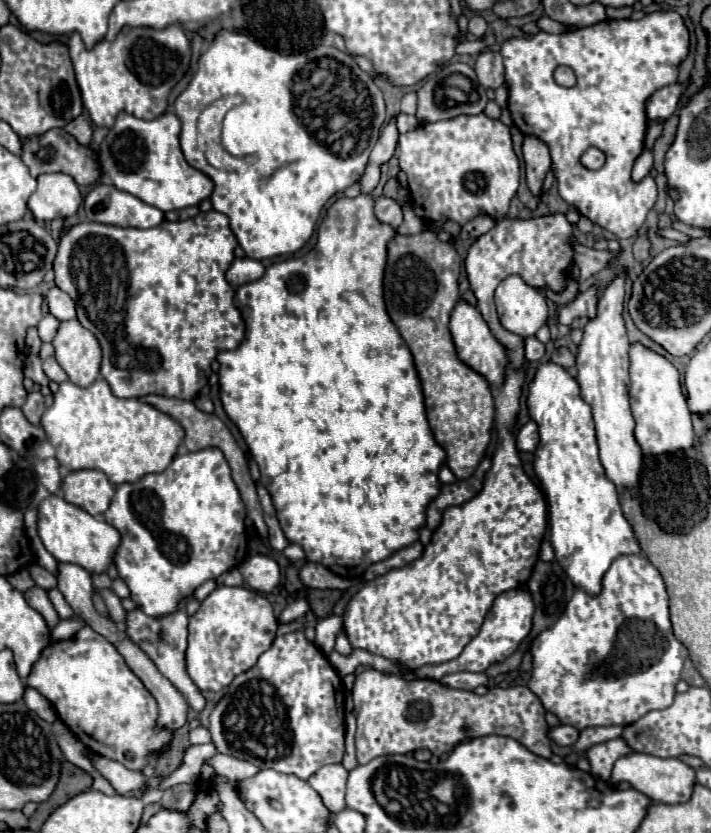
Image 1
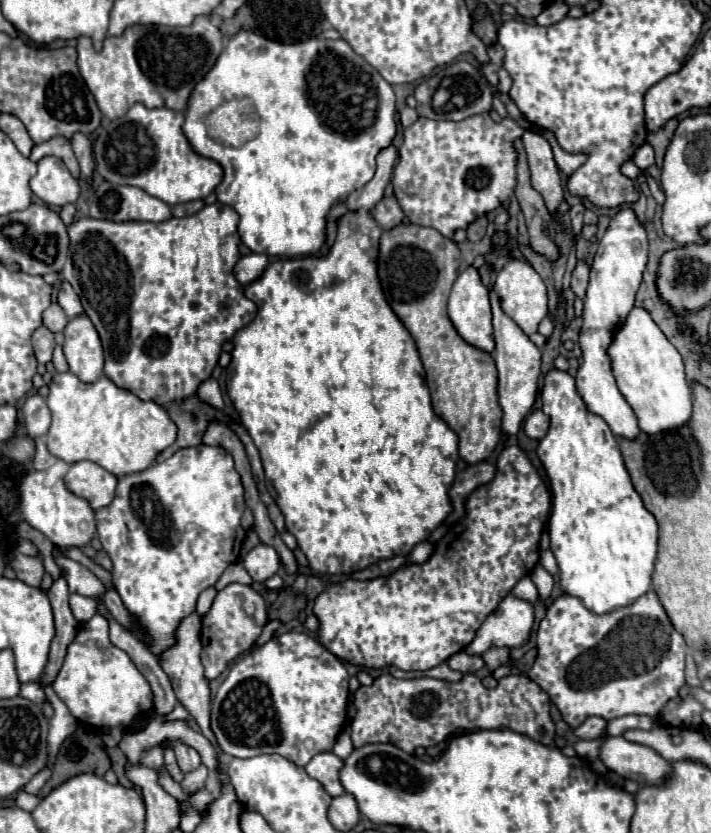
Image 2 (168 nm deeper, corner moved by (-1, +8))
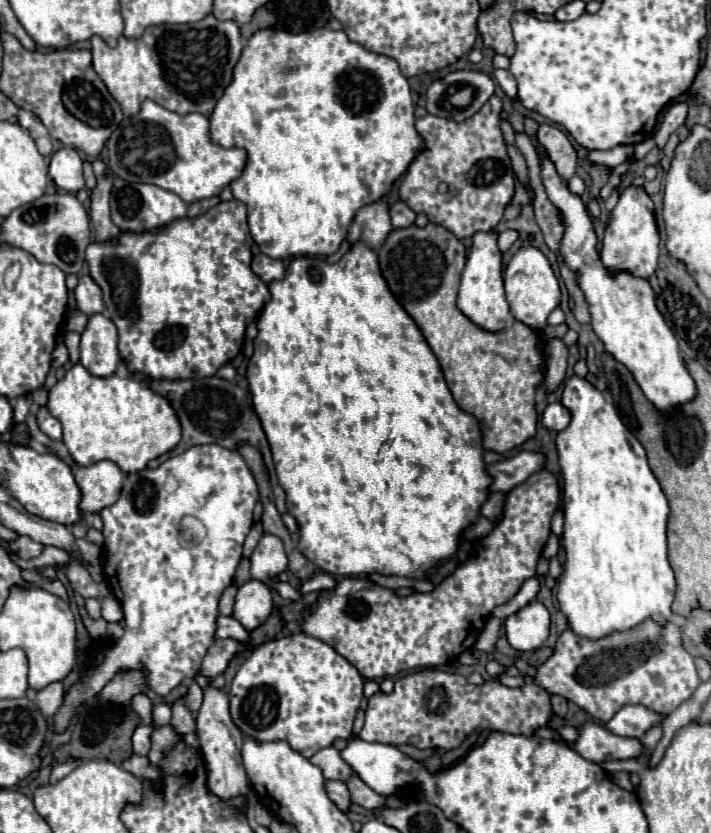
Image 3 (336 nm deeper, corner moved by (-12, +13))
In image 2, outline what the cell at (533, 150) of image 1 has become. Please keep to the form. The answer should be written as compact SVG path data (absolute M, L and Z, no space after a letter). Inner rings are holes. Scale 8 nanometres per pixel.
M527 130L523 134L523 146L529 158L533 188L543 196L549 212L557 212L557 206L563 200L563 190L551 144L535 130Z

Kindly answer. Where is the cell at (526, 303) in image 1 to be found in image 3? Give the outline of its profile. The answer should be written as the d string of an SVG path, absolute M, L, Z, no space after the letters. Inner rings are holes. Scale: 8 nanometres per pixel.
M522 247L510 259L504 271L504 287L506 287L506 299L508 299L512 315L534 331L542 331L546 327L548 315L560 305L558 279L548 259L544 257L544 253L540 253L536 247Z

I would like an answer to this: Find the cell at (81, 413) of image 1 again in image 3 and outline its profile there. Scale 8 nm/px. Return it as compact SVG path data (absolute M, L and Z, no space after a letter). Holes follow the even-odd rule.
M80 363L66 371L66 375L50 389L48 409L62 423L64 443L78 465L92 465L102 459L108 459L114 461L124 473L142 471L148 461L174 449L182 437L182 427L170 401L154 393L144 381L116 373L110 377L94 377Z

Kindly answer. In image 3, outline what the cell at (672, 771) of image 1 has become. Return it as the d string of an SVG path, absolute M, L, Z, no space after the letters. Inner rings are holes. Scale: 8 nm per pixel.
M584 723L580 729L580 739L574 743L574 749L594 763L612 761L612 759L638 759L644 753L640 739L620 737L606 731L598 723Z

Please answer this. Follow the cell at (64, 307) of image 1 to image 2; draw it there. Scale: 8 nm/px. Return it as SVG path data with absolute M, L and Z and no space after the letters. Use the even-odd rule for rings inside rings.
M67 282L61 284L61 290L59 290L57 300L59 300L59 306L65 310L65 314L67 314L69 320L75 318L75 316L79 316L79 314L83 314L81 300L79 300L79 296L75 294L75 290L71 288L71 284L67 284Z

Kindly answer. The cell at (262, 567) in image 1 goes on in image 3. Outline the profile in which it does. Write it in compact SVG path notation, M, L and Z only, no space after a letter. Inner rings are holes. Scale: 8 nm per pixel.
M264 535L254 549L252 557L252 579L258 581L268 581L270 577L286 571L288 567L288 557L284 553L282 541L276 535Z

